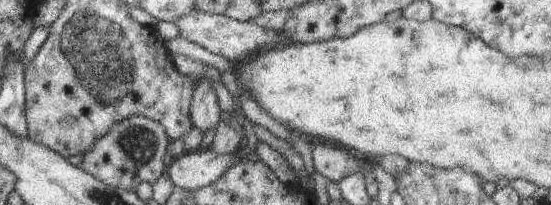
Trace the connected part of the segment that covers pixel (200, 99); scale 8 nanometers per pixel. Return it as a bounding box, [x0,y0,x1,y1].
[190,78,220,133]

